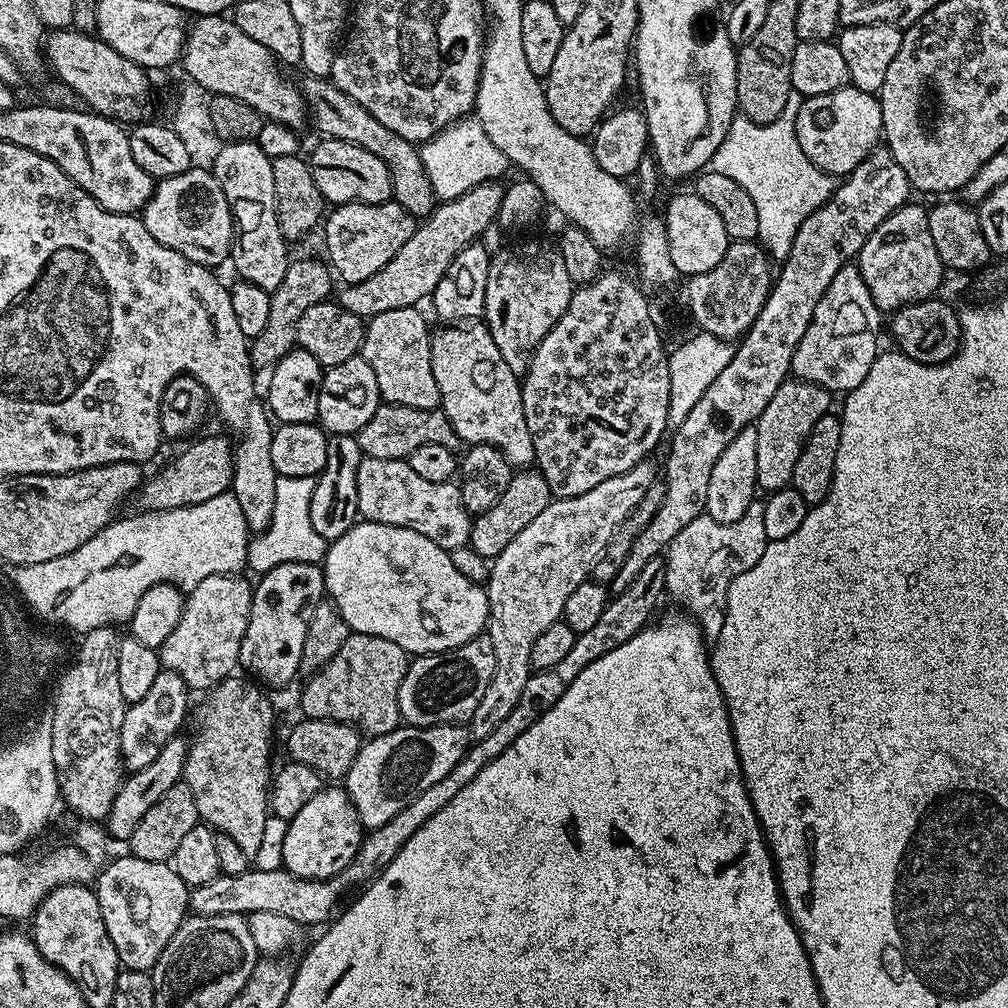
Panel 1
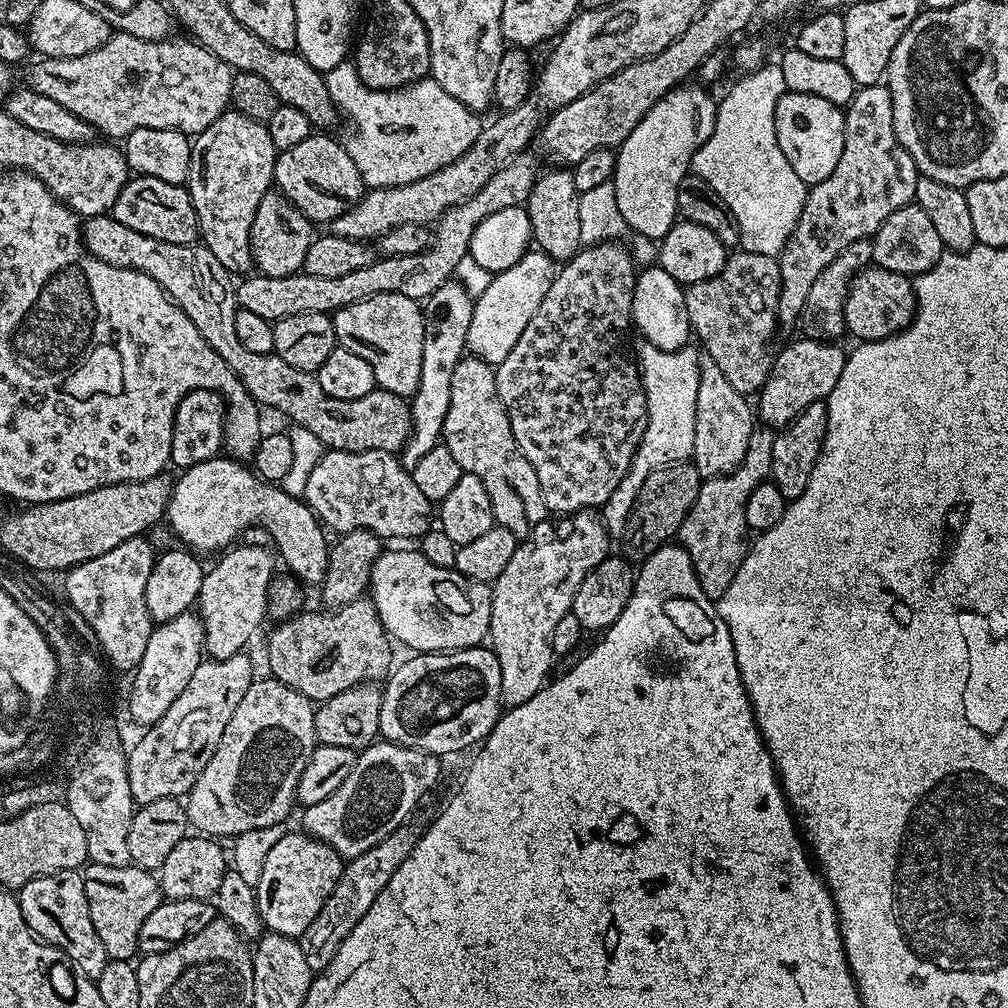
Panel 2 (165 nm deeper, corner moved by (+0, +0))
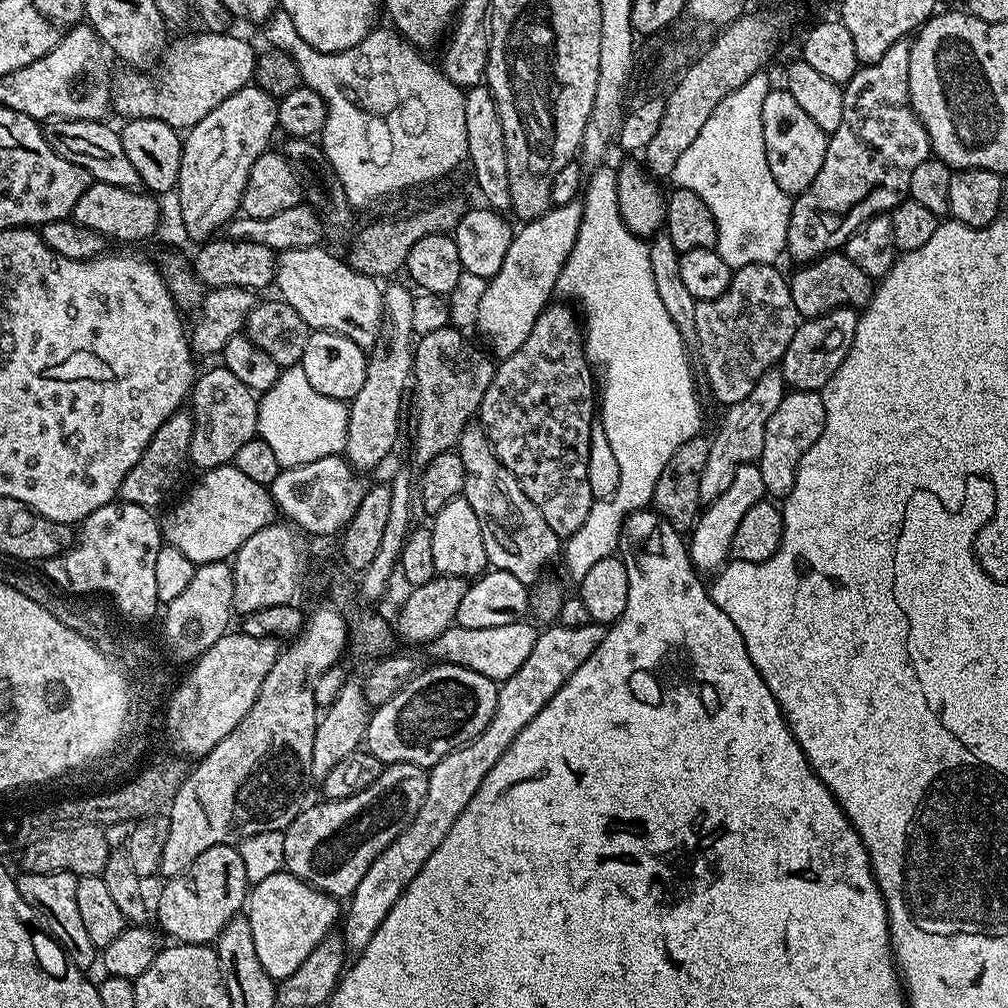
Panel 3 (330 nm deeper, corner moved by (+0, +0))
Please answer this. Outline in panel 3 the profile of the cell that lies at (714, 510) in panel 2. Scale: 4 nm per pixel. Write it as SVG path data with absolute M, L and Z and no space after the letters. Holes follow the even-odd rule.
M779 367L771 368L742 398L742 402L734 402L723 409L724 417L720 420L720 429L710 440L710 458L706 458L706 470L702 470L701 501L716 500L734 482L734 474L738 474L738 466L757 463L762 454L762 441L766 439L766 422L770 422L770 414L778 410L778 402L782 402L786 391L784 376Z

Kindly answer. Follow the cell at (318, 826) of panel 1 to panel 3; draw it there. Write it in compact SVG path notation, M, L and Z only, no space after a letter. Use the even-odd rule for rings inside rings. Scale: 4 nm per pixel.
M281 870L251 885L246 897L246 915L250 934L254 934L258 962L262 962L262 970L266 970L272 980L279 982L290 978L310 952L337 927L342 904L337 897L298 879L293 872Z

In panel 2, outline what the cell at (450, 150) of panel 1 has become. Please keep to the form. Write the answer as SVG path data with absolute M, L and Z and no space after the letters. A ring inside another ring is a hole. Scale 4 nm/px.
M347 59L334 66L324 81L333 105L337 109L344 108L352 123L352 137L346 140L346 147L369 189L418 182L418 178L426 178L426 174L450 166L450 162L462 158L462 154L474 146L482 127L477 113L458 102L458 98L446 94L431 78L383 92L366 86L356 73L355 63Z

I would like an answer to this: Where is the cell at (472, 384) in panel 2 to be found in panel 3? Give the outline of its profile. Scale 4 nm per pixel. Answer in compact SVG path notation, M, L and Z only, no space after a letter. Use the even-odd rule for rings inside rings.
M468 423L462 430L458 451L462 466L466 466L462 495L468 499L470 506L474 506L474 514L478 514L478 526L482 526L482 546L489 565L495 570L506 570L506 574L514 574L518 582L535 585L545 575L544 567L555 556L557 559L562 548L561 537L546 526L542 510L526 498L515 474L502 466L479 423Z

